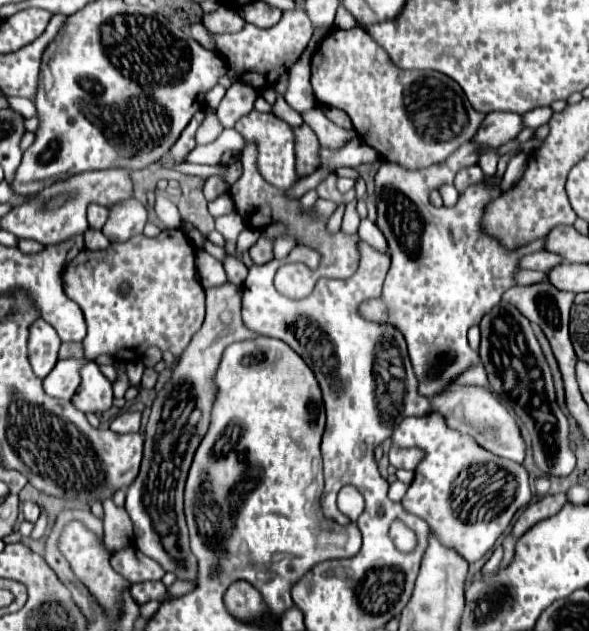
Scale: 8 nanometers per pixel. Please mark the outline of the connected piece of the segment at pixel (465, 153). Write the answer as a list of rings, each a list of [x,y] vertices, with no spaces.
[[[475,141],[463,143],[447,161],[427,167],[423,171],[411,171],[397,163],[383,161],[375,175],[375,197],[377,197],[377,227],[385,235],[389,251],[391,251],[391,269],[387,273],[383,295],[379,299],[365,301],[361,305],[361,313],[371,321],[391,321],[405,335],[409,357],[413,363],[413,371],[419,381],[419,395],[427,395],[429,399],[451,385],[461,373],[469,367],[481,363],[479,353],[473,351],[467,343],[467,329],[477,325],[485,313],[489,313],[503,297],[503,293],[515,285],[515,275],[519,273],[519,259],[545,249],[545,239],[535,239],[517,249],[507,249],[499,237],[487,233],[483,229],[483,213],[487,205],[499,197],[501,189],[497,185],[489,185],[479,181],[467,191],[459,195],[457,205],[435,209],[429,203],[429,193],[437,189],[441,183],[453,183],[455,173],[465,165],[479,163],[481,145]]]

